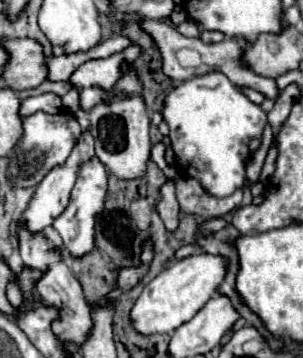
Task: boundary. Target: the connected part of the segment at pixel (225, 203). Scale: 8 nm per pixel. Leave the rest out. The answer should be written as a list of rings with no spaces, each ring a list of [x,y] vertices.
[[[179,178],[175,182],[175,190],[177,190],[177,200],[181,210],[203,218],[221,218],[233,212],[235,208],[239,208],[243,198],[241,188],[237,188],[231,196],[225,198],[211,196],[195,178]]]

